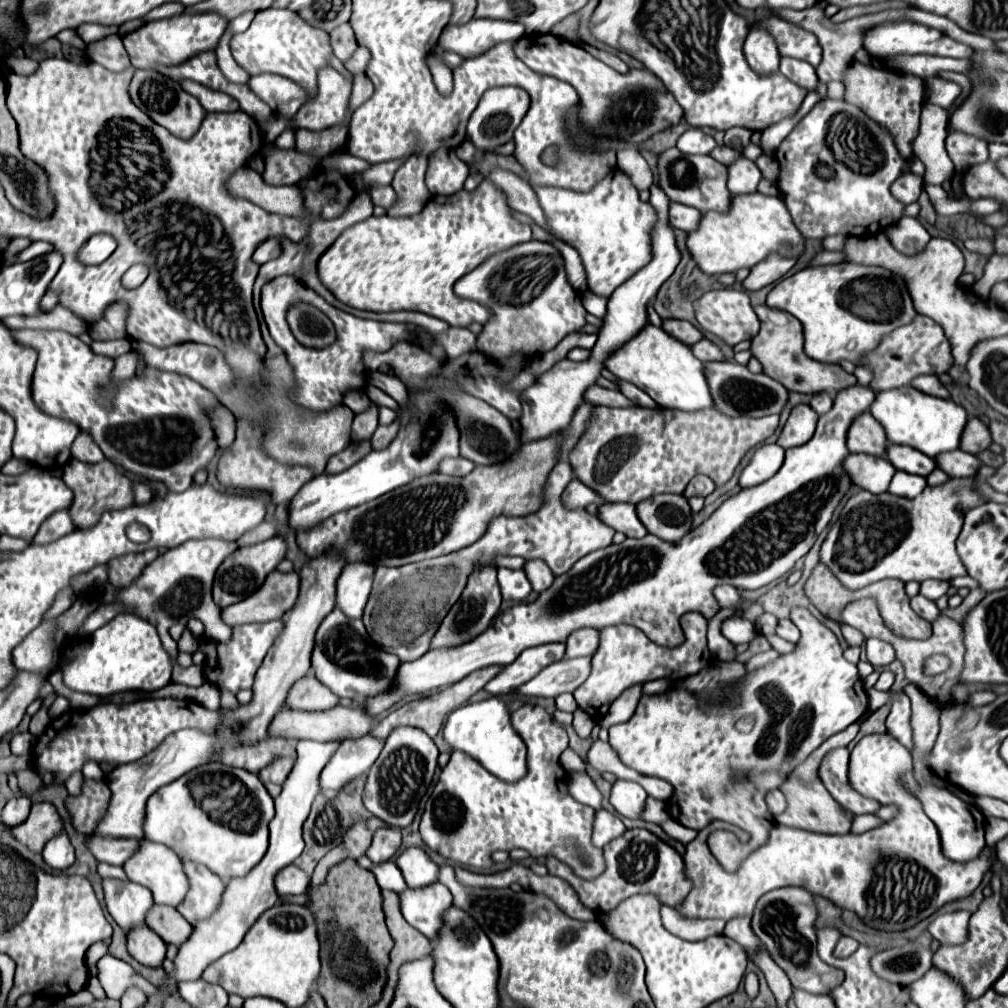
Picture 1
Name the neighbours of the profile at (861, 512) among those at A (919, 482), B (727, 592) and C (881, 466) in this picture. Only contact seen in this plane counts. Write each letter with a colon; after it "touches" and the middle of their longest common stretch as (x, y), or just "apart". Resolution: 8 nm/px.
A: touches (906, 497)
B: apart
C: touches (872, 492)

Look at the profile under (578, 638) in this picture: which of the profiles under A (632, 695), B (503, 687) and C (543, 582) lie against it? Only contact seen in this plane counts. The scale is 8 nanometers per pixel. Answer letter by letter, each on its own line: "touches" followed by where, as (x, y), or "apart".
A: apart
B: touches (565, 650)
C: apart

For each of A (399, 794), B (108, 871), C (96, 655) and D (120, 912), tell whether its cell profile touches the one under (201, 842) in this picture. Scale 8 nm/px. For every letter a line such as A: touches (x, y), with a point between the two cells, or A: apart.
A: apart
B: apart
C: apart
D: apart

